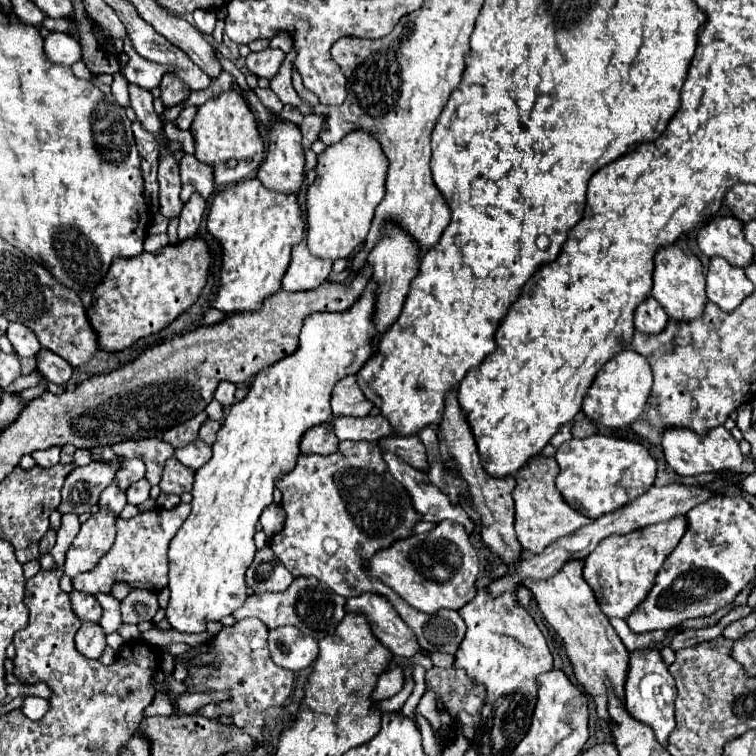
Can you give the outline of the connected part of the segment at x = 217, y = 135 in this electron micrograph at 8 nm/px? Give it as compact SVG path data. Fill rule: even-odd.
M228 89L216 97L208 99L204 105L200 105L198 113L190 125L190 131L192 131L194 143L196 143L194 155L202 163L208 163L214 167L214 181L218 187L228 187L232 183L246 179L260 167L260 163L264 159L264 139L258 131L256 117L252 115L246 99L234 89ZM228 159L238 161L234 169L226 167Z

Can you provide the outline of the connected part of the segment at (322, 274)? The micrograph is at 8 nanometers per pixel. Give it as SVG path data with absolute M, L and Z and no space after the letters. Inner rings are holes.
M300 241L298 245L294 245L290 267L282 279L282 289L292 293L314 289L326 281L330 269L332 269L330 259L318 259L310 255L306 241Z

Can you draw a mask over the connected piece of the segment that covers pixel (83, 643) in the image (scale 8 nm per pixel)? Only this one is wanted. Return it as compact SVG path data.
M82 623L76 633L76 649L86 659L100 659L106 649L106 635L100 625L96 623Z

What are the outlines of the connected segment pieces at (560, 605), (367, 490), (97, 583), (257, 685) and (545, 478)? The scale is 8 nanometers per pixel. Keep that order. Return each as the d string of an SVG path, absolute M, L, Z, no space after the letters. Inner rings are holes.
M574 559L570 563L564 563L562 571L550 579L524 579L522 583L534 593L536 605L540 607L544 619L554 627L554 631L562 637L564 649L568 653L568 659L572 663L572 671L576 681L584 687L588 695L594 697L598 715L608 721L606 711L606 685L604 679L608 679L618 693L620 699L624 699L624 679L628 669L628 649L616 635L614 627L608 623L608 617L600 611L598 601L594 599L594 593L590 585L582 577L582 559Z
M342 441L338 451L332 455L314 455L314 453L302 453L298 455L298 463L294 465L294 471L282 475L278 479L276 487L282 491L282 507L286 511L286 523L284 529L270 539L270 547L274 555L280 559L280 563L294 575L294 577L316 577L322 583L326 583L332 591L336 591L342 597L358 597L362 593L378 593L390 601L394 611L404 619L406 625L412 627L412 631L418 637L418 643L424 651L444 651L444 653L456 653L458 645L464 639L466 625L458 611L438 611L434 615L416 611L406 601L400 599L398 593L394 593L390 587L380 583L380 579L374 579L366 573L366 567L372 559L372 555L380 549L390 547L392 543L410 537L414 525L420 521L412 507L412 499L408 491L388 473L388 467L380 455L380 447L376 441Z
M180 503L172 509L162 509L156 507L146 513L138 513L132 519L118 519L118 535L112 545L112 549L96 563L94 571L86 571L78 577L72 579L72 587L82 593L110 593L112 585L118 581L128 583L134 589L148 589L148 591L160 591L168 585L168 543L180 529L180 525L186 521L190 515L190 505Z
M242 619L232 627L224 627L212 641L212 651L216 653L216 663L208 667L190 667L188 677L190 685L188 691L224 691L230 693L232 699L218 703L218 705L206 705L196 715L204 715L208 719L214 719L222 713L230 713L234 717L234 725L246 727L262 727L264 725L264 713L270 707L280 707L294 683L294 673L288 669L282 669L274 665L268 653L268 627L256 619Z
M534 455L526 467L522 467L516 473L516 491L514 491L514 503L516 503L516 535L524 549L532 553L542 553L550 543L556 539L574 533L582 525L592 523L592 519L586 519L584 515L578 515L560 495L560 491L554 485L554 479L558 475L558 463L554 457Z

